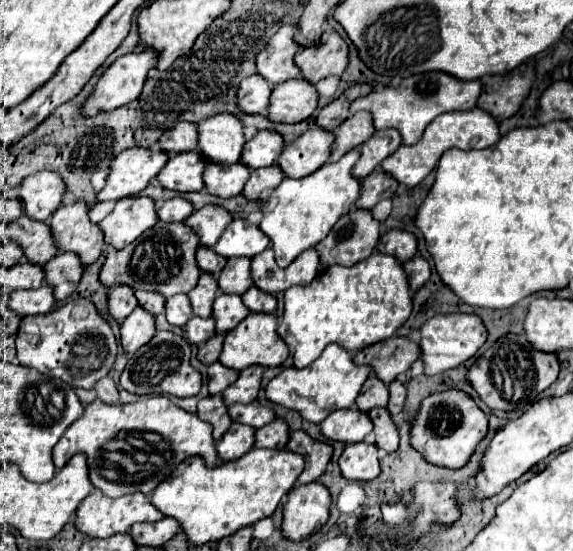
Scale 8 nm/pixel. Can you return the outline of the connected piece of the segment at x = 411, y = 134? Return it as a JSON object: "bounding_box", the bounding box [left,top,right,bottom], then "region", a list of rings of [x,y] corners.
{"bounding_box":[350,71,480,145],"region":[[[440,71],[420,73],[404,79],[400,87],[378,87],[370,95],[356,99],[350,105],[350,115],[354,115],[356,111],[370,111],[376,129],[398,129],[398,133],[402,135],[402,143],[414,145],[432,119],[448,111],[474,109],[480,93],[480,81],[460,81]]]}

